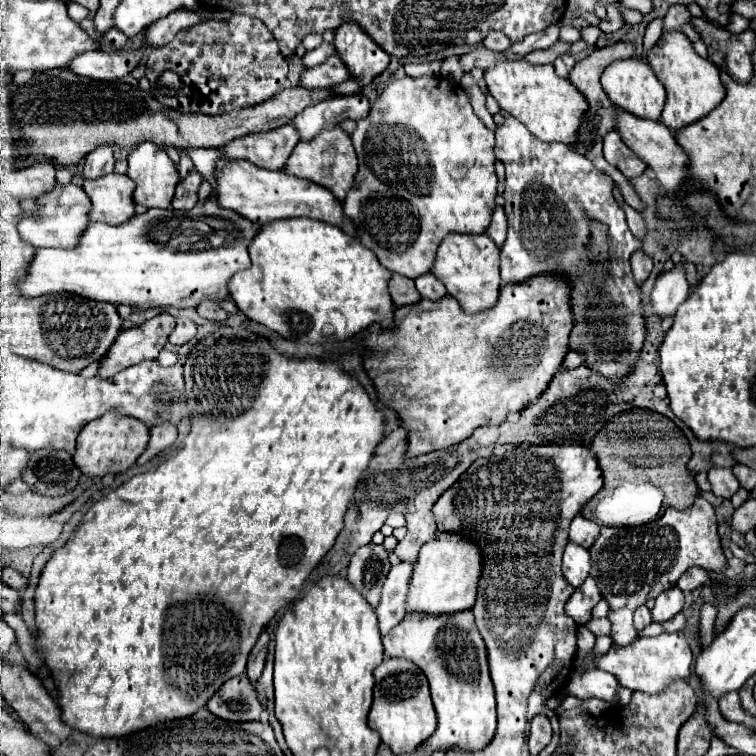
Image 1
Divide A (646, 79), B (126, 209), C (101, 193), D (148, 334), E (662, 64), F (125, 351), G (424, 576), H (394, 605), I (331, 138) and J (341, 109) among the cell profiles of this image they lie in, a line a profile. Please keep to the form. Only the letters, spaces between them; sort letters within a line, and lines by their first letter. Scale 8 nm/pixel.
A
B C
D F
E
G
H
I
J

